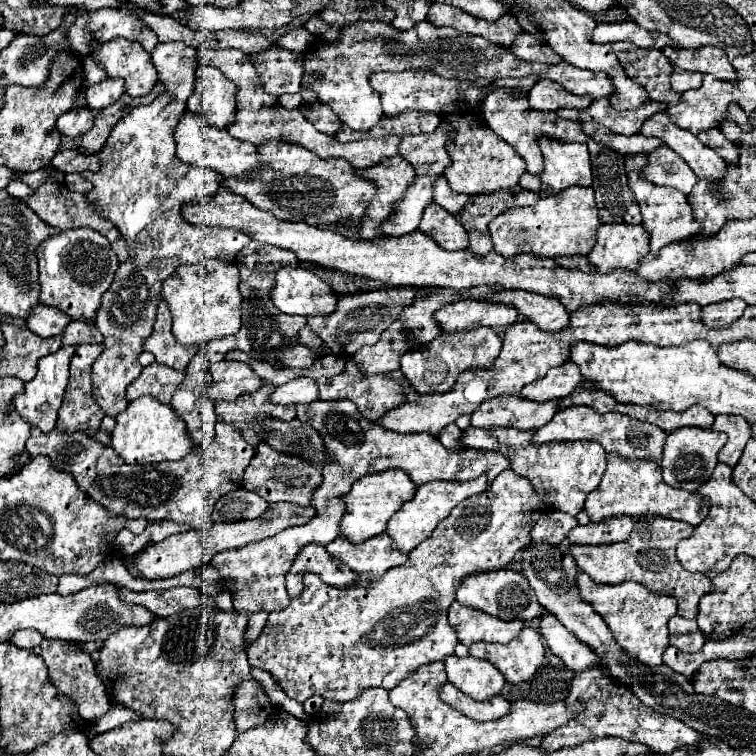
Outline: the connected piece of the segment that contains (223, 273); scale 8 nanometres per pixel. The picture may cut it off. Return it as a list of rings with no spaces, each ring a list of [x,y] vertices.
[[[204,260],[190,266],[180,266],[164,286],[162,296],[172,312],[172,332],[184,346],[210,342],[214,338],[230,336],[240,330],[242,296],[238,292],[238,268],[222,260]]]

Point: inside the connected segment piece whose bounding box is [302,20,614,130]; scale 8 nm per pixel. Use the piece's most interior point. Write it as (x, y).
(367, 47)

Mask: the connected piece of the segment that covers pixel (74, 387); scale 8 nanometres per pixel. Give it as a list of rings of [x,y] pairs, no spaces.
[[[82,344],[78,346],[70,362],[70,382],[64,394],[62,408],[58,412],[58,428],[68,432],[96,432],[104,418],[104,410],[98,408],[92,396],[92,378],[90,370],[100,352],[102,344]]]

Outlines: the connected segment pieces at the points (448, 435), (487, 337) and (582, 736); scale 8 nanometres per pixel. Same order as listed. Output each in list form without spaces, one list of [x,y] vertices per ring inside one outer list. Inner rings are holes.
[[[450,424],[448,428],[444,428],[444,432],[440,432],[438,440],[440,444],[444,444],[444,448],[448,450],[458,450],[460,448],[460,428],[456,424]]]
[[[476,328],[466,332],[440,332],[438,338],[428,342],[428,348],[420,348],[420,352],[406,352],[402,356],[402,374],[408,378],[416,394],[442,394],[448,392],[458,374],[472,366],[490,366],[502,348],[502,338],[492,328]],[[432,350],[432,354],[428,352]]]
[[[588,668],[588,672],[576,674],[574,680],[572,680],[570,694],[568,694],[566,702],[568,704],[582,702],[584,710],[574,720],[570,720],[568,724],[564,724],[564,726],[556,728],[554,732],[550,732],[548,736],[544,736],[544,742],[540,746],[542,750],[554,752],[554,750],[560,750],[564,746],[582,744],[586,740],[618,736],[618,738],[624,738],[624,740],[648,744],[648,748],[652,752],[670,754],[676,748],[698,744],[704,738],[696,730],[688,728],[684,722],[680,722],[672,716],[662,716],[654,710],[648,710],[626,686],[616,684],[606,672],[600,672],[600,668]]]

